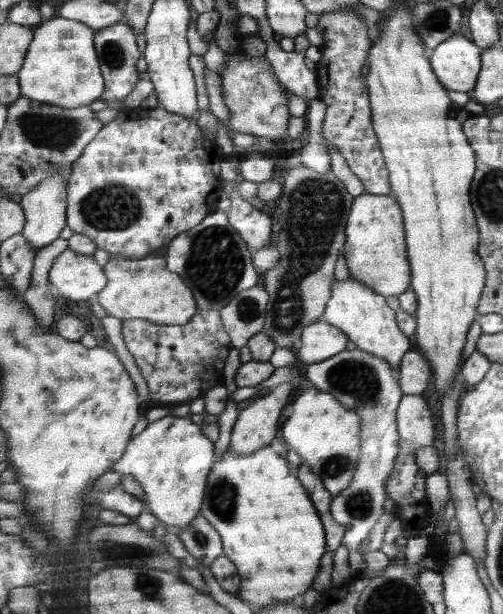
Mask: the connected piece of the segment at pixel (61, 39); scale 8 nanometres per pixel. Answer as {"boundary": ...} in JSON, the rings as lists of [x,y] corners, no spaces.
{"boundary":[[[61,16],[51,18],[36,27],[35,41],[31,45],[24,69],[18,73],[22,94],[31,99],[72,109],[93,104],[95,100],[103,98],[107,86],[100,56],[97,53],[96,36],[97,30],[92,26],[77,19]]]}

